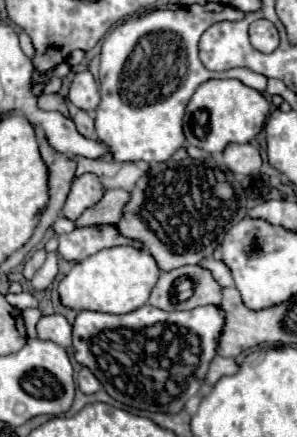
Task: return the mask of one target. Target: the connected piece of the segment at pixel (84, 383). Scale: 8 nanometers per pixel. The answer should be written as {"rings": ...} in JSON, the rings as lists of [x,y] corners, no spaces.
{"rings":[[[82,368],[82,370],[80,370],[76,382],[78,382],[78,388],[80,388],[84,394],[94,394],[94,392],[100,390],[100,382],[94,378],[94,374],[92,374],[88,368]]]}

